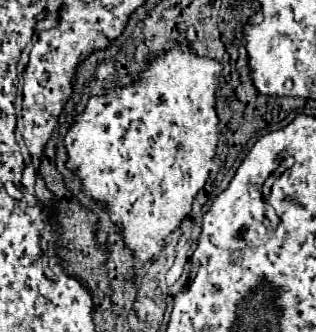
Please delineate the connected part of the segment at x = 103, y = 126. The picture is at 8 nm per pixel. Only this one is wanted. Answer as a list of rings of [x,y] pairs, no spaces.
[[[176,43],[174,49],[170,49],[166,55],[154,59],[150,63],[150,67],[144,71],[144,75],[140,75],[138,83],[130,85],[130,87],[114,87],[108,89],[106,95],[102,97],[92,97],[86,111],[82,115],[76,117],[76,123],[70,127],[70,133],[66,135],[66,149],[68,149],[68,167],[76,171],[76,175],[80,177],[84,191],[94,197],[96,201],[106,203],[108,211],[118,215],[116,223],[120,223],[122,229],[122,237],[126,241],[128,247],[132,247],[134,255],[142,261],[150,259],[154,253],[162,251],[162,241],[170,237],[170,233],[180,225],[180,221],[188,215],[190,207],[192,207],[192,199],[196,197],[196,193],[204,187],[210,167],[212,167],[212,157],[216,153],[216,143],[218,143],[218,115],[214,109],[214,87],[218,85],[218,79],[222,75],[222,65],[218,61],[212,59],[204,59],[204,57],[194,57],[188,51],[188,45],[184,43]]]

